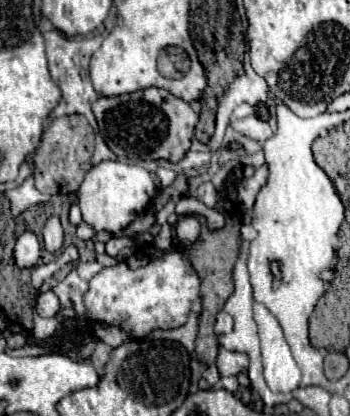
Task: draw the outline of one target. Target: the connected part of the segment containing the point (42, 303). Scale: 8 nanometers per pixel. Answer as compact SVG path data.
M45 291L37 297L37 305L35 305L35 311L41 315L41 317L55 317L59 313L59 299L53 291Z

